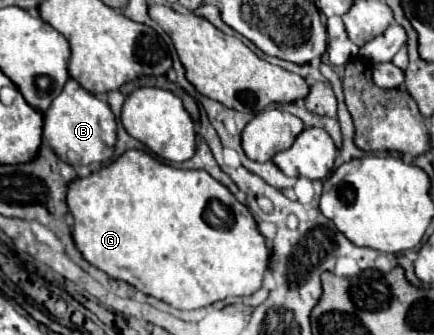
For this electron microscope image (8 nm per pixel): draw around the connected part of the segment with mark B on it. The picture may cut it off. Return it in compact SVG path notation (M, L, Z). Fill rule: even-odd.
M70 79L64 85L64 91L44 111L42 137L54 149L54 153L68 165L80 167L90 163L106 163L110 161L116 145L116 117L106 101L100 101L78 81Z

